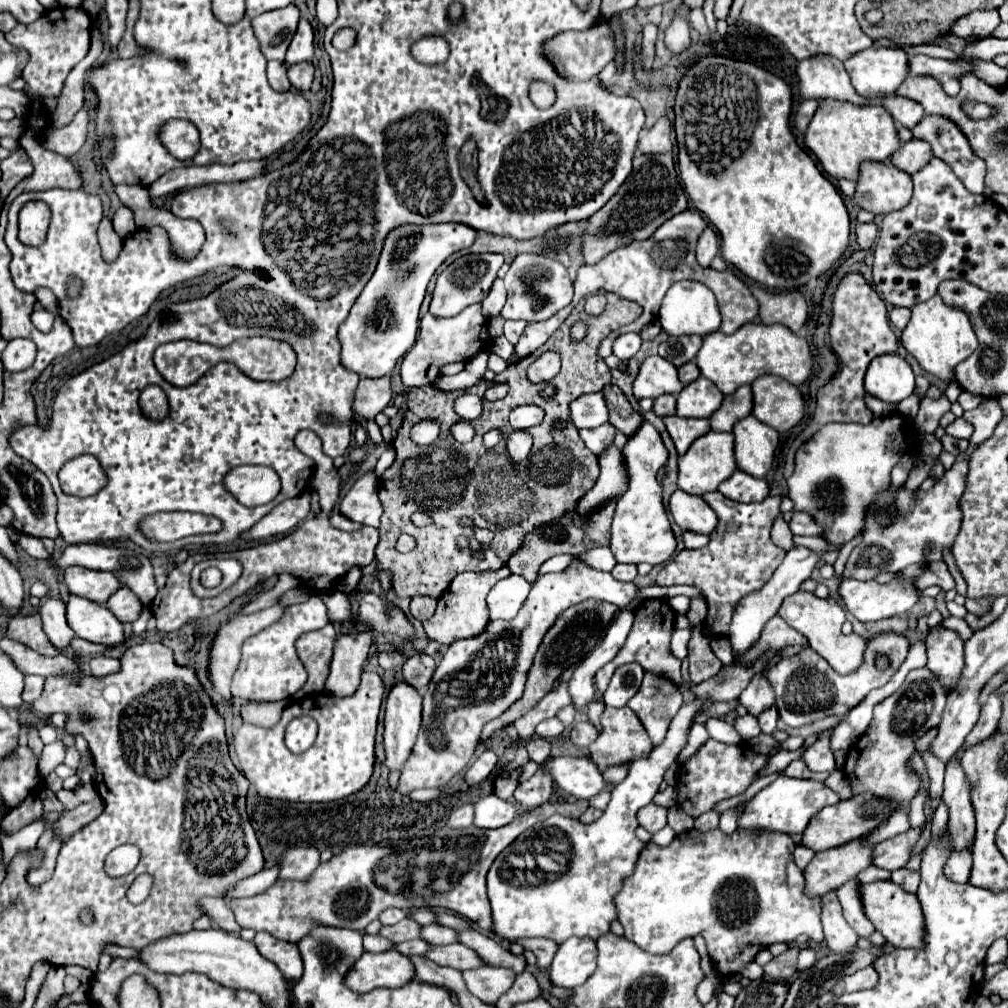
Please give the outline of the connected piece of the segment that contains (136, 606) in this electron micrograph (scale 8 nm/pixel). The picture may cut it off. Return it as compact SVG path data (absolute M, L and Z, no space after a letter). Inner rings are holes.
M121 588L117 590L117 594L113 594L113 598L109 598L107 608L121 620L121 622L135 622L141 614L141 602L139 598L129 590L129 588Z

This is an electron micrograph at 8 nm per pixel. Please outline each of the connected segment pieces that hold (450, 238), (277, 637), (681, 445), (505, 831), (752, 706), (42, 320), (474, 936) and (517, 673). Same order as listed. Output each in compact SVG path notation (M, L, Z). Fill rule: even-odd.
M405 224L393 228L385 236L375 274L351 308L349 318L339 328L343 366L369 378L391 374L397 360L415 344L419 306L431 276L447 256L469 248L475 236L477 232L465 224Z
M311 596L303 604L289 606L279 622L271 624L257 636L251 636L247 642L243 642L243 654L231 682L231 694L253 702L273 702L291 698L307 682L307 670L299 660L295 642L301 634L321 630L329 622L331 620L327 616L327 606L319 596Z
M669 416L663 420L667 426L667 432L671 434L675 448L681 454L687 452L687 448L703 434L711 432L709 420L689 420L689 418L681 418L681 416Z
M565 800L565 802L545 802L539 808L533 808L525 814L519 814L511 824L483 830L477 826L449 830L441 828L429 838L417 840L417 852L399 852L393 854L391 848L381 846L349 846L343 852L335 854L329 862L323 862L315 868L315 872L307 880L277 880L265 892L251 898L231 898L229 908L233 910L237 924L241 928L253 928L255 932L269 932L271 936L287 942L299 942L307 930L311 930L313 922L321 922L337 928L365 930L369 922L373 922L385 908L447 908L459 916L469 918L479 928L493 932L493 920L487 900L485 874L497 854L507 848L521 832L531 828L533 824L553 816L569 816L579 818L589 808L587 800ZM393 854L395 866L381 868L383 860ZM397 872L429 872L429 874L413 874L413 882L417 888L403 888L401 876Z
M757 672L751 678L749 686L741 692L739 702L753 716L757 716L761 710L765 710L765 706L773 706L773 688L771 688L769 680L763 676L763 672Z
M35 310L35 312L33 312L33 324L35 324L41 332L51 332L53 320L55 320L55 316L51 316L47 310Z
M473 928L457 930L457 936L459 936L459 942L469 946L487 966L509 968L515 974L521 974L525 970L525 958L511 954L507 948L503 948L503 944L499 940L489 938Z
M573 562L563 572L539 576L513 620L489 622L479 636L453 642L437 666L427 692L423 694L421 730L409 758L401 768L397 790L407 794L415 788L445 786L455 774L463 772L471 764L483 726L489 720L499 718L523 696L527 672L533 666L533 656L543 636L563 610L585 602L587 598L605 600L623 608L635 598L635 594L637 588L633 584L617 582L609 572L591 570L581 562Z

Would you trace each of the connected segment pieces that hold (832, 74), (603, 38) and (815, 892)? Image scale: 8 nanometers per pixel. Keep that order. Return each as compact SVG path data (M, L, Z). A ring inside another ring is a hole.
M817 54L813 58L805 58L803 62L799 62L796 76L799 76L799 88L803 100L835 98L853 104L869 104L869 100L861 98L853 90L843 62L829 54Z
M601 24L601 26L593 26L589 30L583 30L583 32L571 30L571 32L559 34L557 38L551 38L545 44L545 52L563 78L579 82L579 80L589 80L591 76L597 76L603 70L603 66L609 64L615 58L617 46L615 46L615 40L613 40L611 26Z
M863 838L833 850L817 852L803 870L805 894L815 898L825 894L825 890L837 890L837 886L855 878L871 864L869 854L873 854L873 846L863 846Z

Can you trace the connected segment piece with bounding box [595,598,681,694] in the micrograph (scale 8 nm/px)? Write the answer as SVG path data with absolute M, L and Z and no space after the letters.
M651 598L651 600L643 600L639 604L639 608L635 610L635 622L633 628L627 636L625 646L619 650L619 654L607 662L595 676L595 688L597 692L605 692L607 684L615 672L615 668L619 668L621 664L627 662L639 662L645 670L657 670L657 674L669 674L669 678L677 678L677 682L681 682L681 660L677 660L675 656L671 656L669 652L669 640L671 640L671 632L675 626L675 612L669 604L667 598Z

